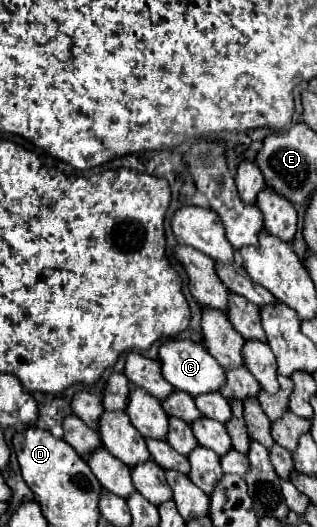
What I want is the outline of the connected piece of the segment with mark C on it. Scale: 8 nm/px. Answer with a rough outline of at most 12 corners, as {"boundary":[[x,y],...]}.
{"boundary":[[199,342],[159,346],[163,378],[191,396],[217,392],[225,368]]}

